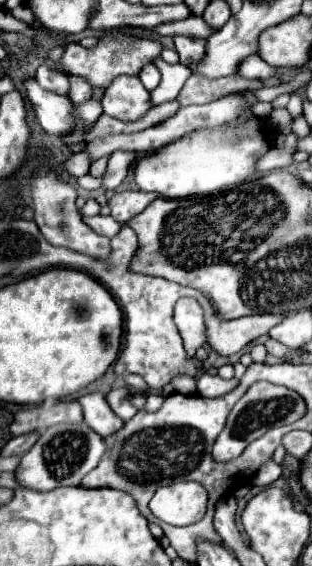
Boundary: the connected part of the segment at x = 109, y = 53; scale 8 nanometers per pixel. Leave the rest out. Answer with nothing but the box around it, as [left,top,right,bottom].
[63,35,163,87]

